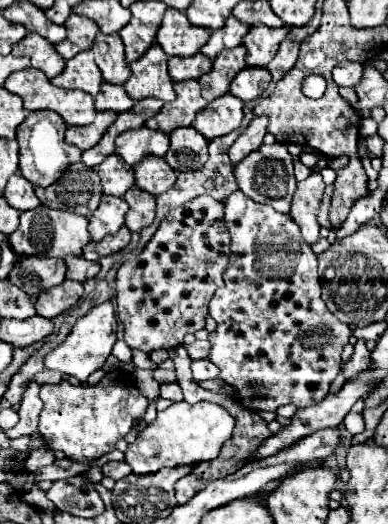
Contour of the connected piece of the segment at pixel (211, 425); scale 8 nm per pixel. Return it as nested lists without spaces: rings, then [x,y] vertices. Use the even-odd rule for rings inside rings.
[[[172,403],[168,409],[158,413],[156,421],[144,429],[138,439],[128,445],[126,463],[136,475],[156,473],[162,467],[176,465],[196,465],[202,461],[212,461],[218,457],[222,445],[228,441],[234,429],[234,417],[214,403]]]

